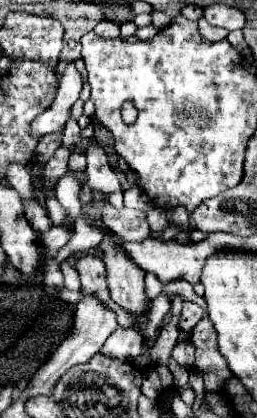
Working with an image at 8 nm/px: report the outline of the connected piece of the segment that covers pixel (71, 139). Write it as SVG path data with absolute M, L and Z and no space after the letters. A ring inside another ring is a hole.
M69 114L69 120L67 121L63 132L62 146L67 149L72 148L80 141L80 127L77 121L71 118L71 114Z

